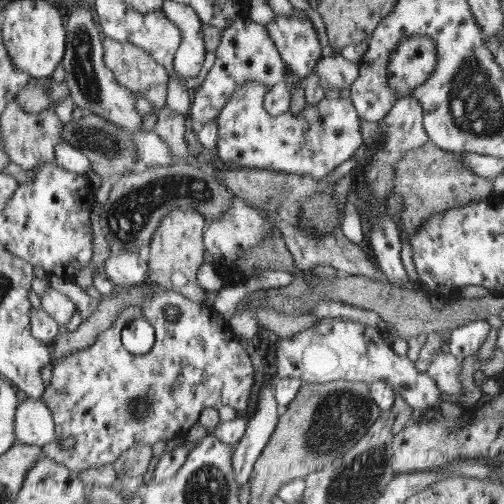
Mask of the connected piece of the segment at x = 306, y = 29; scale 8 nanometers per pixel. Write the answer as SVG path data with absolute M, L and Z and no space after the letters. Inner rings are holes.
M295 8L288 17L276 15L265 28L271 33L286 68L297 76L310 74L322 58L316 27L305 11Z

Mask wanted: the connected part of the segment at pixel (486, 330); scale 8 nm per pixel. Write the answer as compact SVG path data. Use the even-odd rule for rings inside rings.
M486 319L475 320L453 329L448 340L450 354L462 360L474 352L477 353L486 342L488 334L490 334L490 324Z

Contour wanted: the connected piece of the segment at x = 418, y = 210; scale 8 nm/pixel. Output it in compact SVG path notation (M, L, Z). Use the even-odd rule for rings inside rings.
M432 142L404 152L403 158L396 164L394 195L405 199L399 222L406 234L416 234L418 228L432 218L432 214L485 201L491 194L492 178L470 171L468 165L460 162L460 158L462 155L459 153L442 150Z

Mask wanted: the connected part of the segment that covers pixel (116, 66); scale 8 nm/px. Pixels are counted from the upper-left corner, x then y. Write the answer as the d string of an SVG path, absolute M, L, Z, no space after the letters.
M106 37L105 65L111 69L120 84L139 96L154 84L167 84L171 73L151 57L146 50L132 44Z

